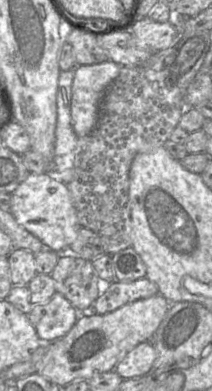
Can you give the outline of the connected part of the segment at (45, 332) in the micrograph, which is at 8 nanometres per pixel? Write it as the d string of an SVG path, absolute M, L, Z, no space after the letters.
M59 292L43 304L35 304L28 314L42 342L65 336L76 323L76 308Z

